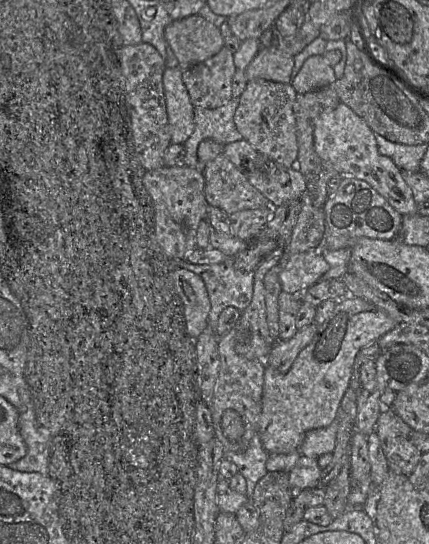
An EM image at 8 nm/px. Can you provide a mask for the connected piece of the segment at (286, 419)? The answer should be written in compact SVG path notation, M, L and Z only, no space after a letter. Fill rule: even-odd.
M347 295L336 302L333 313L318 327L311 342L301 350L287 373L280 373L273 367L265 365L258 435L269 455L289 454L299 450L308 431L327 427L336 419L339 406L352 378L358 352L378 341L397 324L399 323L372 303Z

